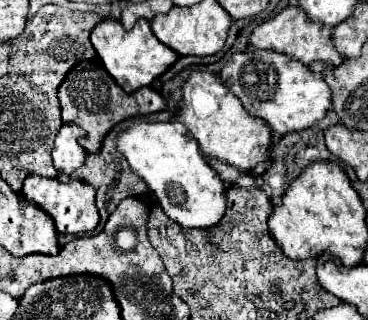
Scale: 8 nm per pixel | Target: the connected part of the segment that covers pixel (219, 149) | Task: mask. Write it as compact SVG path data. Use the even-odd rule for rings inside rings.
M192 71L182 85L182 113L180 121L200 143L210 159L220 159L240 171L250 171L268 159L272 145L272 131L266 121L248 115L242 103L226 89L226 85L208 71Z

